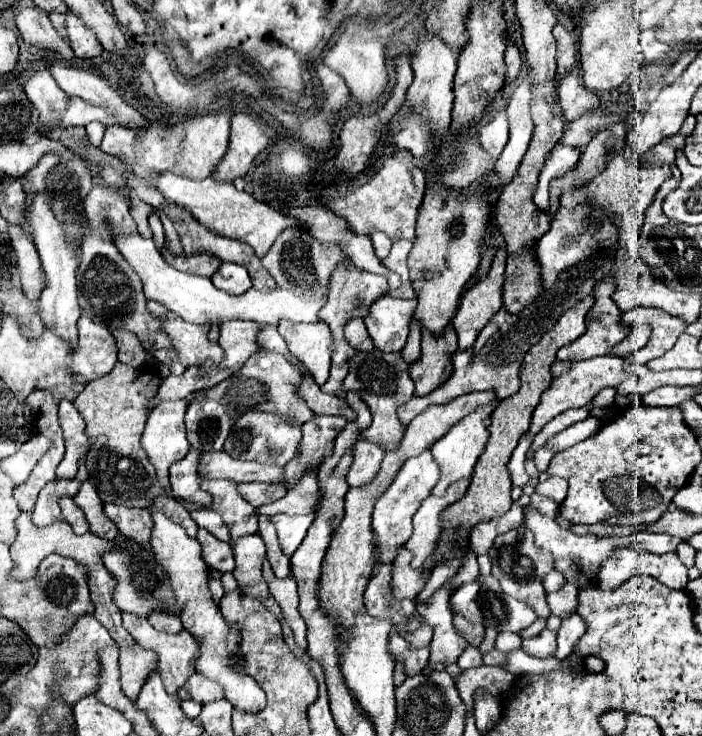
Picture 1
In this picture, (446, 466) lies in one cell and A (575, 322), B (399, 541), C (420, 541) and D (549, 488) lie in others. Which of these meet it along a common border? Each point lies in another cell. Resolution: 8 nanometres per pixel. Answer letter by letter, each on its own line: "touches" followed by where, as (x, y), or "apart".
A: touches (487, 439)
B: touches (438, 469)
C: touches (449, 485)
D: apart

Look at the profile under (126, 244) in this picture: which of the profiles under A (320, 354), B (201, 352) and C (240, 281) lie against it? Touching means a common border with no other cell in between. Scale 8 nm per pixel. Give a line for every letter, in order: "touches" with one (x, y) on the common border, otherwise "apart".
A: touches (297, 323)
B: touches (177, 314)
C: touches (228, 291)

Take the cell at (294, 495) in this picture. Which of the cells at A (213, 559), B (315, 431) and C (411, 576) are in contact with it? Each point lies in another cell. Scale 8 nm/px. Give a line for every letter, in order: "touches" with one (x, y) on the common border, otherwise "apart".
A: apart
B: touches (298, 480)
C: apart

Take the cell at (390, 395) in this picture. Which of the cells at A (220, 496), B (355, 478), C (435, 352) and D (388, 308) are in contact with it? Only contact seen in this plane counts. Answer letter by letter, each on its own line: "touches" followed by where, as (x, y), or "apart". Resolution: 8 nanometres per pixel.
A: apart
B: touches (373, 442)
C: touches (411, 380)
D: touches (387, 351)

